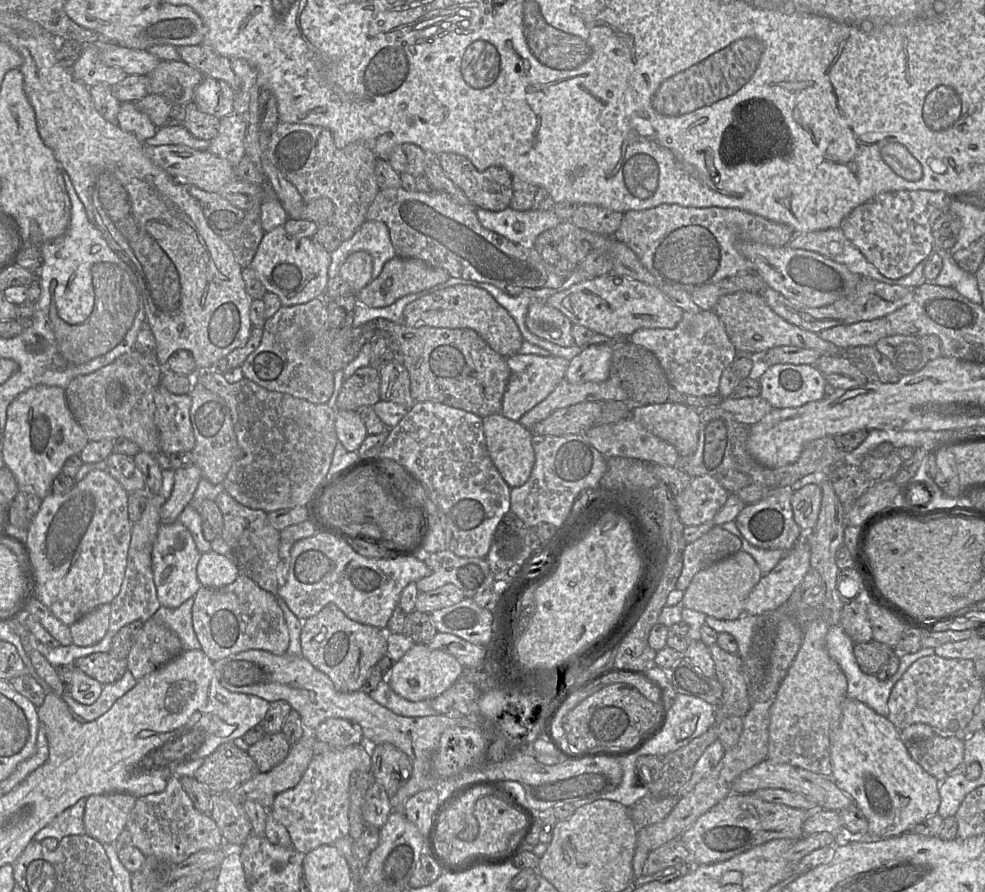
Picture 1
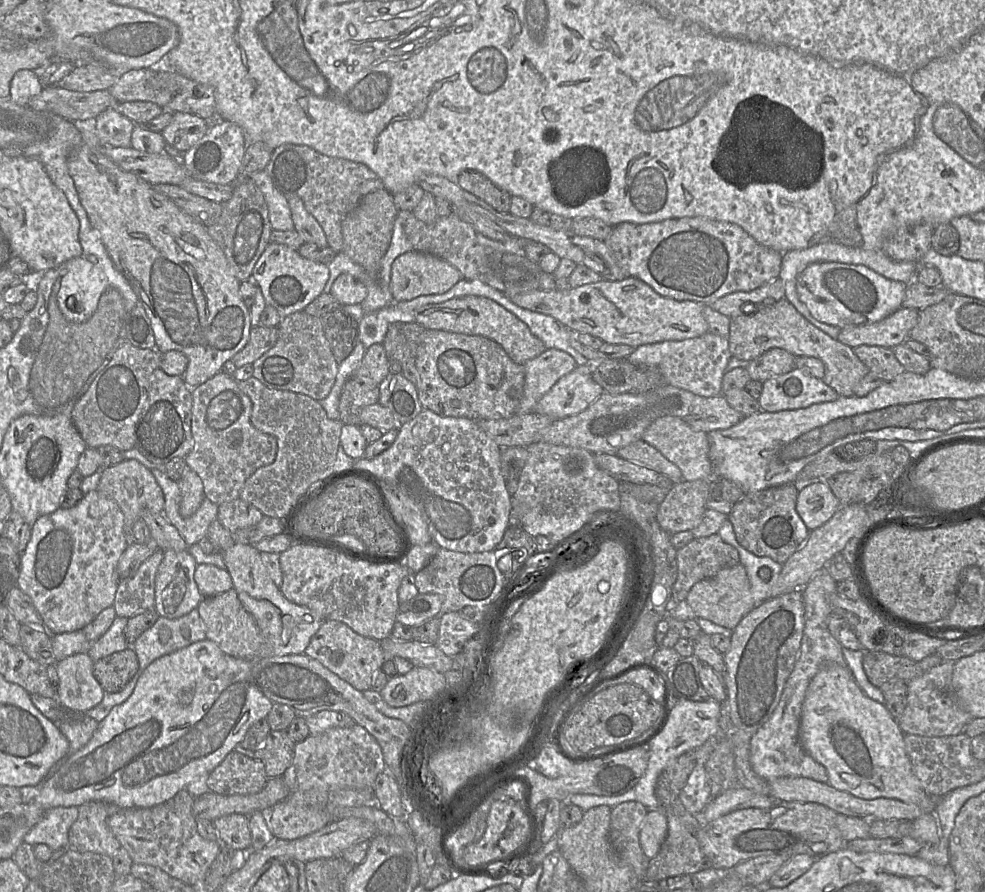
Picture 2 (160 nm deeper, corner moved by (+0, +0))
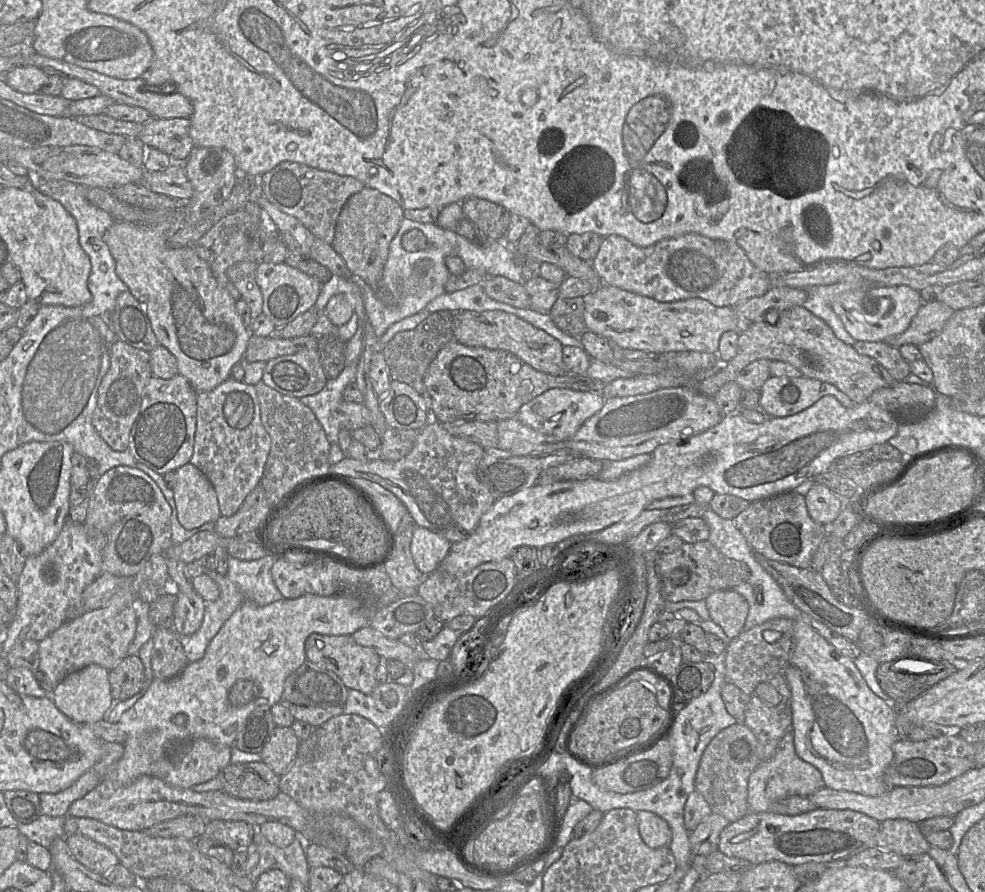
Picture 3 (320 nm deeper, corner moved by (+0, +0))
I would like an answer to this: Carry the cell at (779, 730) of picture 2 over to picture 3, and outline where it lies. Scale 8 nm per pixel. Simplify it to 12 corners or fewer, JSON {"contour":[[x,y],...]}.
{"contour":[[793,731],[748,780],[751,812],[825,786],[796,753]]}

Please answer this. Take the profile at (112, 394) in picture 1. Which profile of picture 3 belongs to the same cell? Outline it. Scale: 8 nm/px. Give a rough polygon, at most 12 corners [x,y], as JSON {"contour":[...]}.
{"contour":[[120,339],[98,388],[95,430],[113,450],[152,375],[149,352]]}

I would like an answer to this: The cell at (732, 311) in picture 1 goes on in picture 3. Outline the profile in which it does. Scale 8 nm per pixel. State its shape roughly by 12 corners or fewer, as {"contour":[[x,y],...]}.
{"contour":[[804,306],[743,324],[737,353],[690,384],[714,397],[758,359],[855,404],[896,381]]}

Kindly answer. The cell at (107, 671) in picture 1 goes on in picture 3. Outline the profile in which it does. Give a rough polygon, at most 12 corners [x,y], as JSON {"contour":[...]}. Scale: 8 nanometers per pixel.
{"contour":[[127,655],[108,672],[111,696],[126,700],[144,683],[139,655]]}

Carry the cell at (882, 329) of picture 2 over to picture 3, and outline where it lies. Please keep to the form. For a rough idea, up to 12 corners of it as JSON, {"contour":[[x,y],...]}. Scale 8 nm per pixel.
{"contour":[[923,302],[903,333],[886,339],[899,348],[936,337],[954,310]]}

